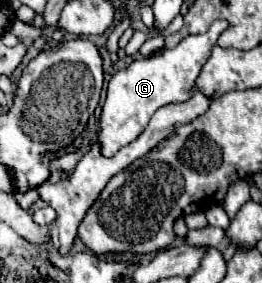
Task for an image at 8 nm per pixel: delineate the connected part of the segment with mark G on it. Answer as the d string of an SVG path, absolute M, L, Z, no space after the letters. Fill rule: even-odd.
M219 19L209 27L209 31L205 31L201 35L189 35L173 49L161 49L149 57L133 59L129 65L119 69L109 81L107 97L105 97L99 121L95 125L95 131L83 139L79 149L71 151L71 153L63 153L47 163L49 181L51 183L67 181L71 177L77 161L91 149L91 145L99 143L101 153L105 157L113 157L121 147L129 145L131 141L135 141L141 135L141 131L147 127L151 115L159 107L169 105L169 103L185 103L195 91L195 81L197 81L203 65L207 63L207 57L211 55L211 47L217 43L219 35L227 29L229 29L229 23Z

